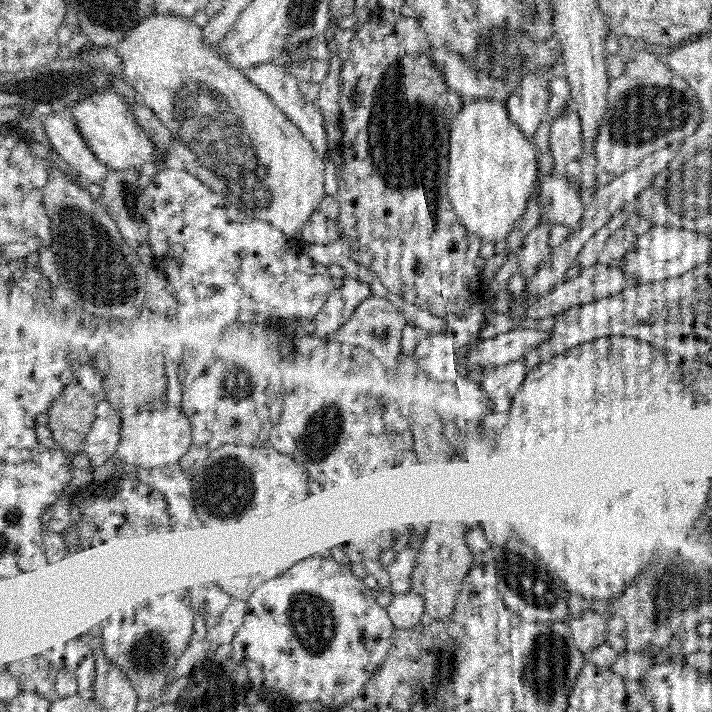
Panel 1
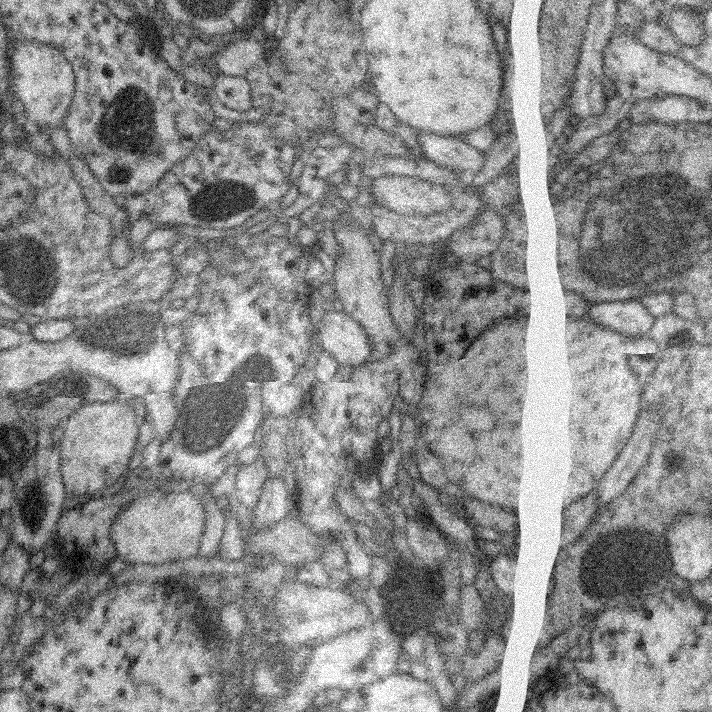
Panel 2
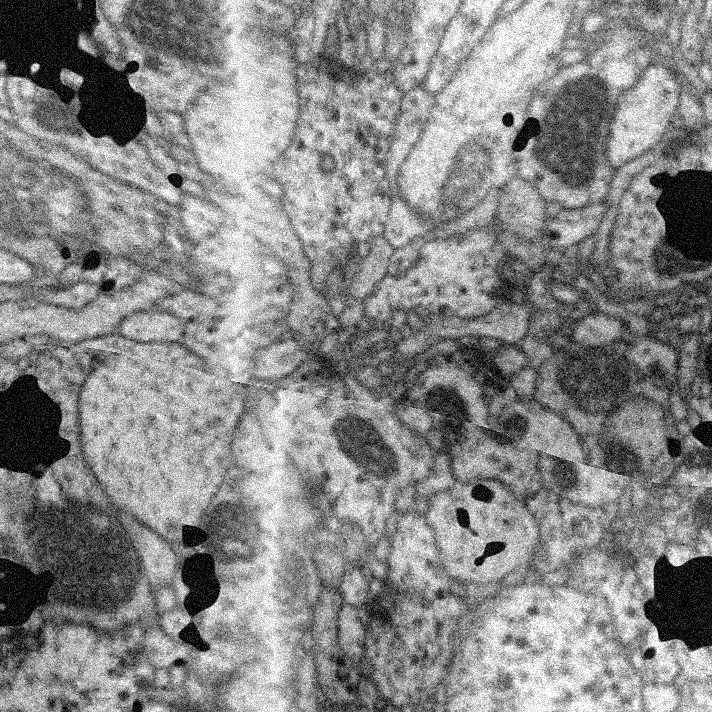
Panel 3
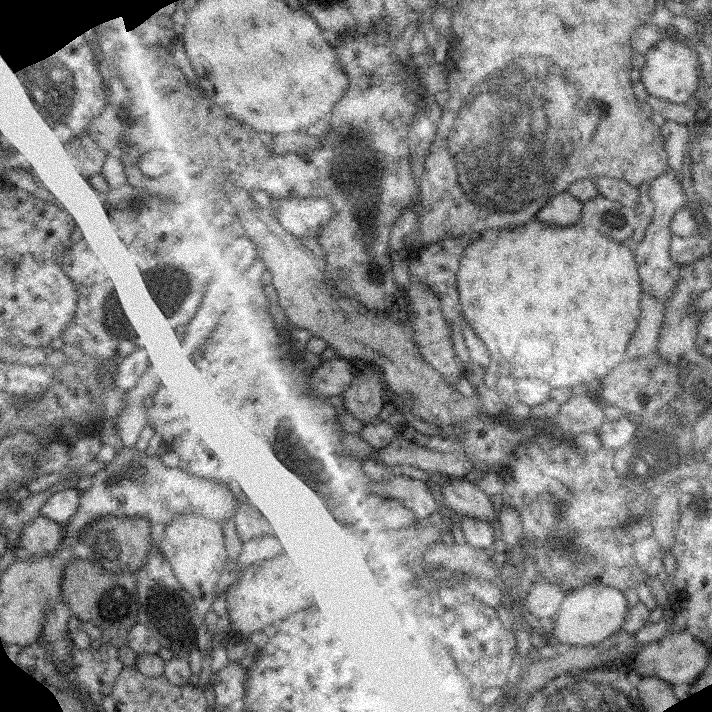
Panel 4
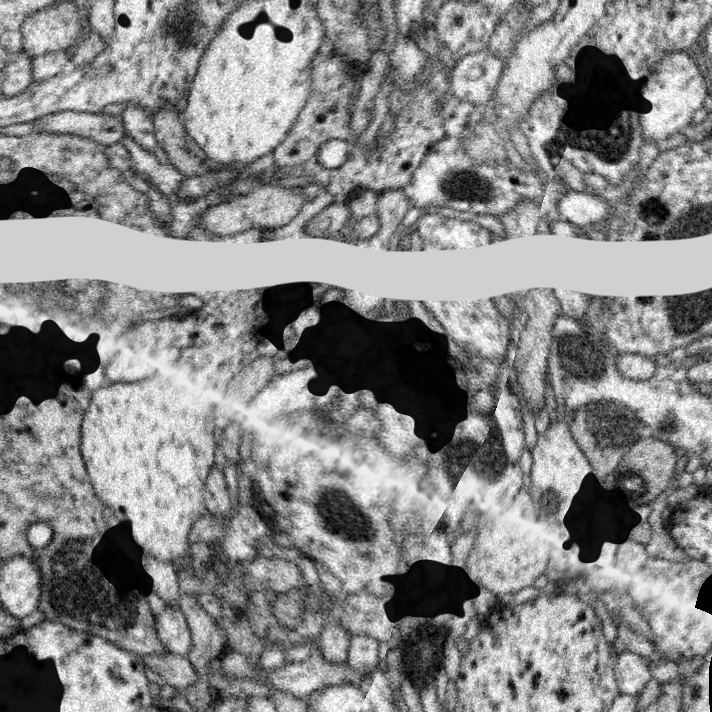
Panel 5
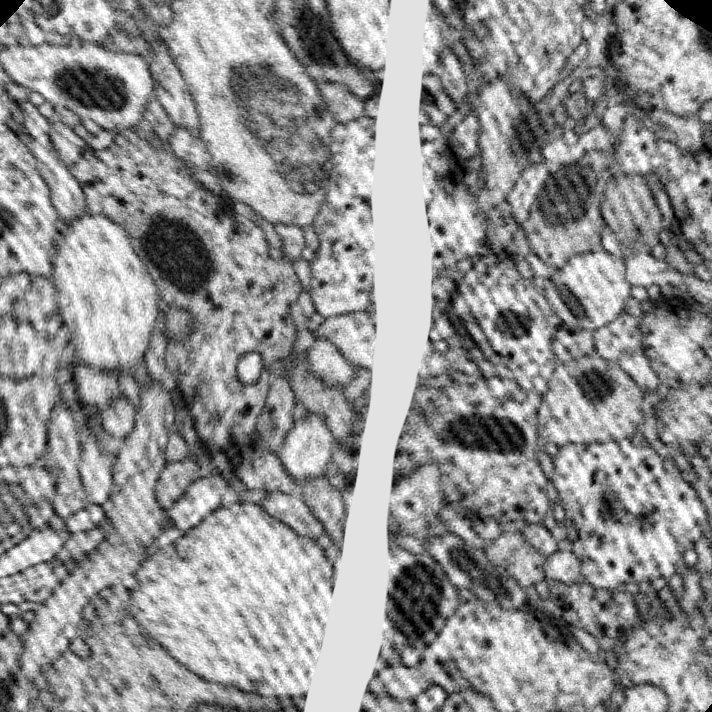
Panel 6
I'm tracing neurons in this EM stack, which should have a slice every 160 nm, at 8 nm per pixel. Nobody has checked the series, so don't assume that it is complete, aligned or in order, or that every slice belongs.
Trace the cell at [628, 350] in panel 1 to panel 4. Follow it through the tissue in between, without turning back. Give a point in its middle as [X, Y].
[562, 306]

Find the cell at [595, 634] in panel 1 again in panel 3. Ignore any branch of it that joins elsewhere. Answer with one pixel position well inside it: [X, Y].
[157, 561]

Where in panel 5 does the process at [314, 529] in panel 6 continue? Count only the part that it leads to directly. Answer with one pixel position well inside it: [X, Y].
[217, 494]

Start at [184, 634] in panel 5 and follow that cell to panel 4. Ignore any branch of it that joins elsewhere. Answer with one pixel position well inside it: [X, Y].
[614, 435]

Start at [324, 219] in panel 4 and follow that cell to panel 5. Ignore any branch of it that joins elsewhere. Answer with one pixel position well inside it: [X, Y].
[270, 207]

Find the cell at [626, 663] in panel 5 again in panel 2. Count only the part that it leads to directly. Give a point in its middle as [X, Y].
[11, 707]

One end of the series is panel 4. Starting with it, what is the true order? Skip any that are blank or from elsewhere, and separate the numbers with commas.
4, 2, 5, 3, 6, 1

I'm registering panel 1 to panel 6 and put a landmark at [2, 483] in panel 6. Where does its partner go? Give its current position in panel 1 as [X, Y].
[647, 177]

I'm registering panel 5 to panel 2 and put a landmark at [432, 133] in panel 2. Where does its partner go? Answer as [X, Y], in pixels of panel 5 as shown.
[260, 141]

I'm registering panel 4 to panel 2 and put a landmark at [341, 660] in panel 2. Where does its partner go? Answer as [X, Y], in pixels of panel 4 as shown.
[552, 595]

